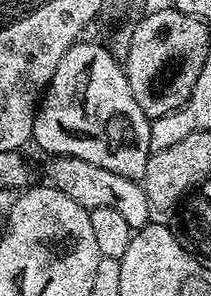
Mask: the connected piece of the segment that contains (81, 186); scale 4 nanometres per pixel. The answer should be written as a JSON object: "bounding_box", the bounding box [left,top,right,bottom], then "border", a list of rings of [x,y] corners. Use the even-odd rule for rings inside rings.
{"bounding_box":[45,156,152,231],"border":[[[51,156],[46,165],[45,180],[54,188],[64,191],[68,199],[80,203],[80,207],[91,210],[96,207],[112,207],[119,215],[124,215],[128,227],[135,231],[151,224],[152,210],[150,200],[141,184],[133,177],[116,175],[116,171],[104,171],[104,167],[96,167],[96,163],[88,163],[88,159],[79,157]]]}

